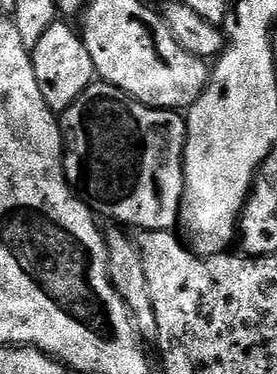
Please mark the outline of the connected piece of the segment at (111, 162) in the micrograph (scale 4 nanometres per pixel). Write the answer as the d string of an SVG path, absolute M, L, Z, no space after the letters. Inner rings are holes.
M96 80L91 83L73 104L69 104L67 110L61 114L61 129L63 132L63 171L67 177L67 183L71 189L91 207L96 215L111 218L112 223L122 224L124 227L136 226L136 231L144 230L175 230L179 226L179 208L183 205L183 193L185 192L185 176L183 175L183 149L187 143L187 124L182 113L173 110L158 110L152 106L146 106L129 97L121 88L113 84Z

